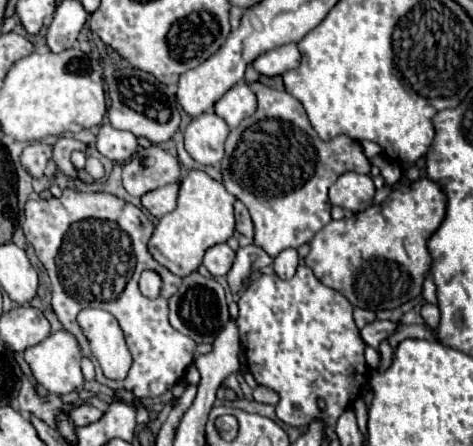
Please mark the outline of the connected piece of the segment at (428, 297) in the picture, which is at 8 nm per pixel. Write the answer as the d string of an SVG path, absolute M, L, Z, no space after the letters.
M427 275L425 283L423 283L423 297L427 303L433 303L437 305L437 289L435 289L435 283L433 283L433 277Z

